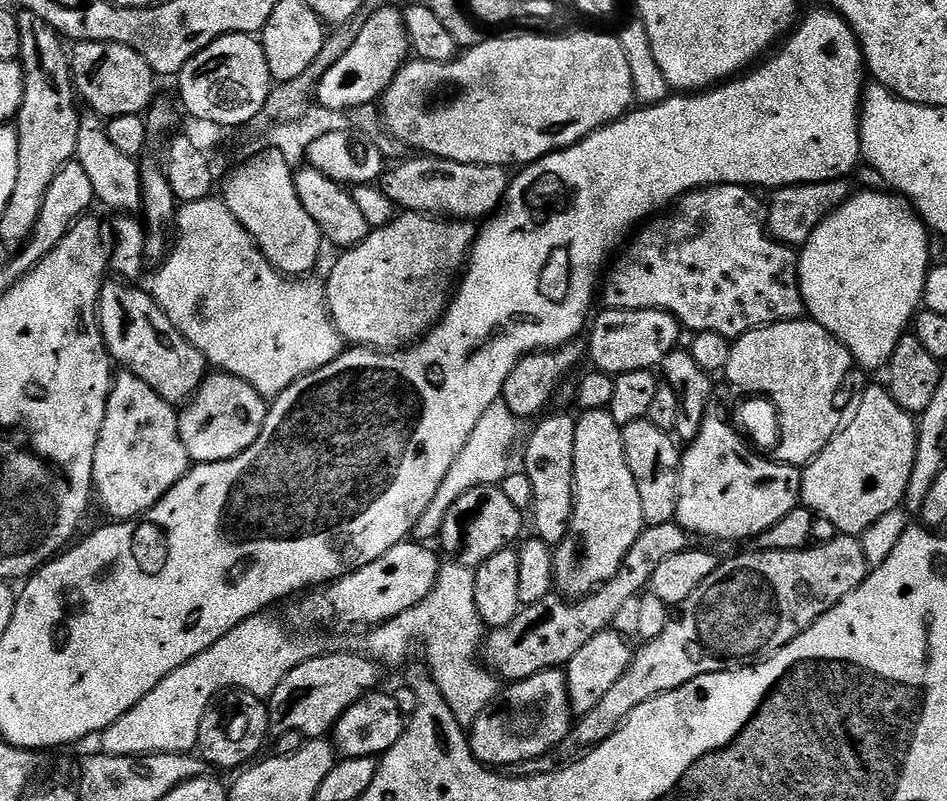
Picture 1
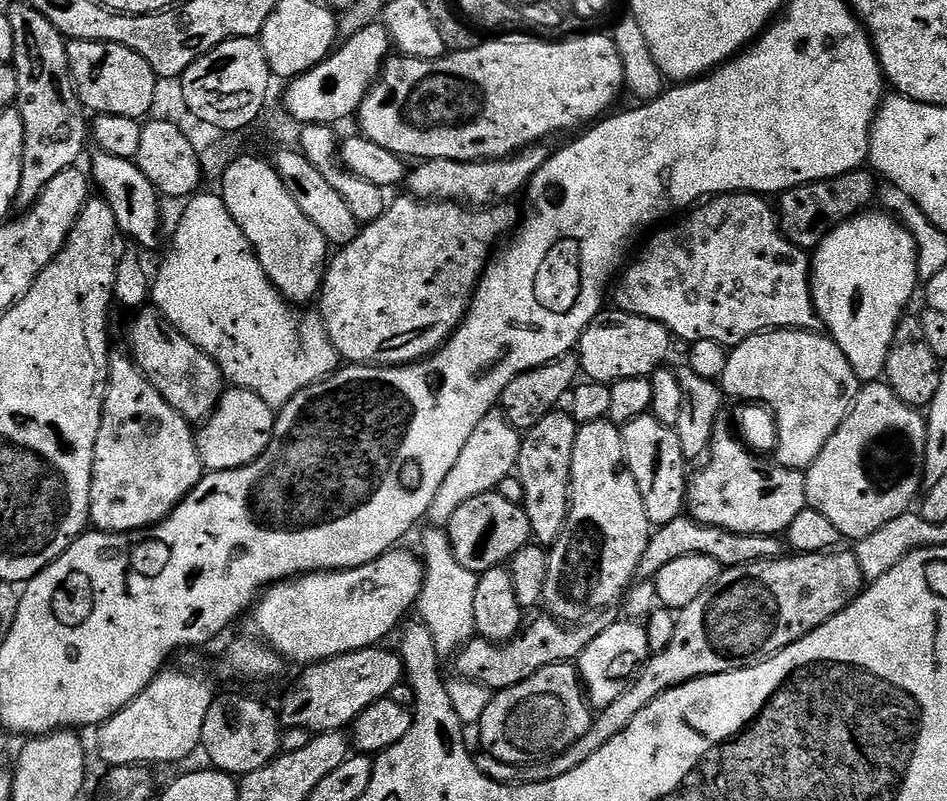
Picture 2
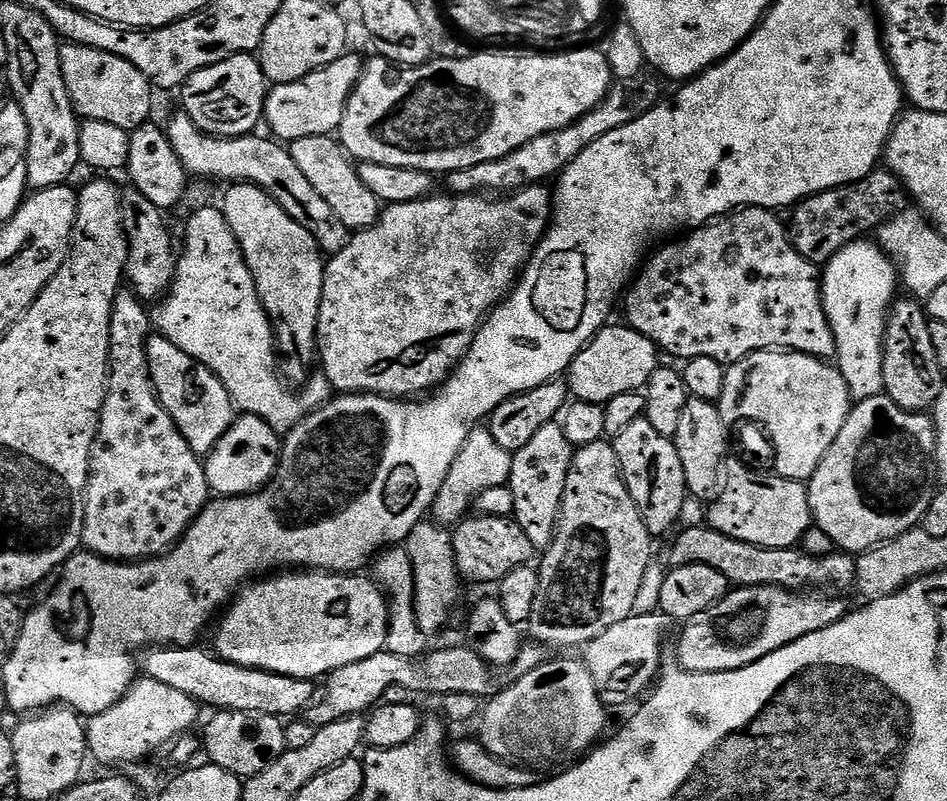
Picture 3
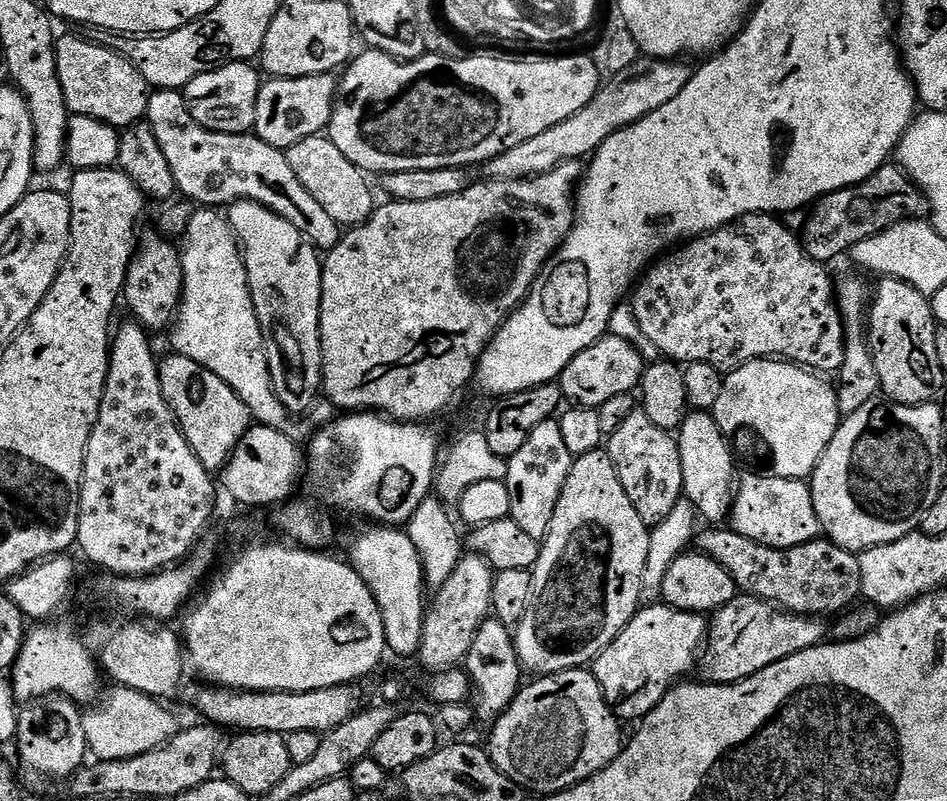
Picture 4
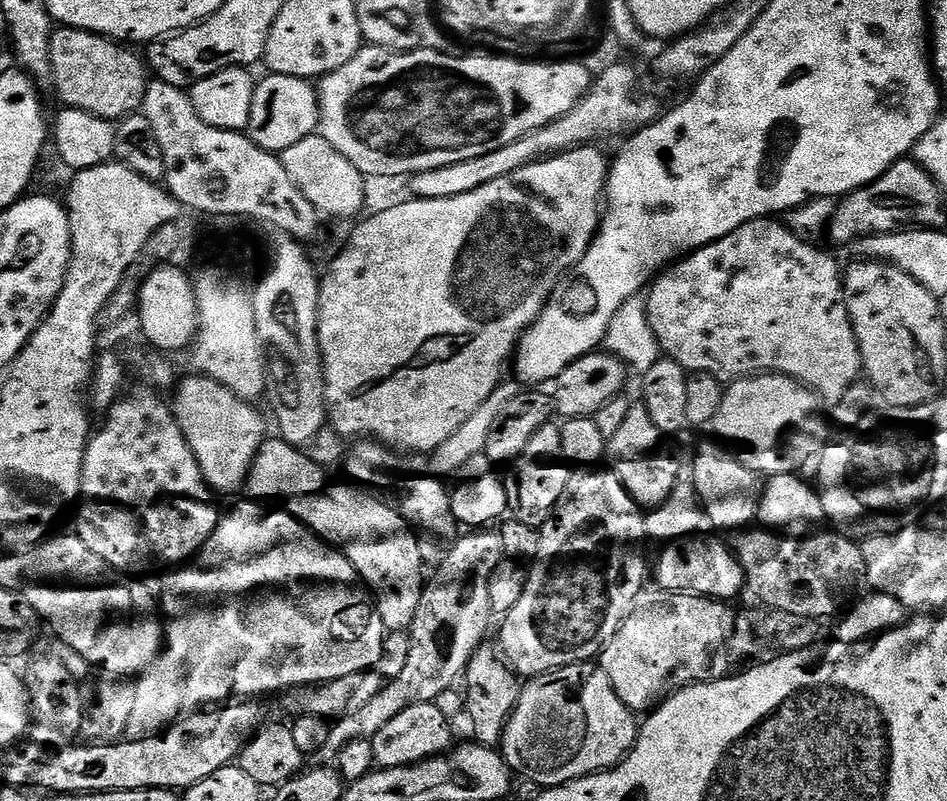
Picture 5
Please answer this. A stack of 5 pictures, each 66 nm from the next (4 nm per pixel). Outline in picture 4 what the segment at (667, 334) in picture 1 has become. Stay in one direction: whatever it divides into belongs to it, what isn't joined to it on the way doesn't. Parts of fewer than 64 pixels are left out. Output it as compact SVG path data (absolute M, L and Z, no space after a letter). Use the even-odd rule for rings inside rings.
M605 334L595 340L589 348L582 350L566 366L560 375L560 394L565 401L581 408L599 409L610 398L627 392L635 393L640 387L640 379L644 376L646 361L644 356L628 340L611 334Z

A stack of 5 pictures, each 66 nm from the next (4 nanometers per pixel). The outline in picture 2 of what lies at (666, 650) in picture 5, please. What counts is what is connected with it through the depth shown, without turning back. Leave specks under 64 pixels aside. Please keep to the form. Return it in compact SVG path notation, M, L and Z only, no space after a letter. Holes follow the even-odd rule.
M640 622L623 623L612 624L600 633L597 631L578 657L578 671L588 703L596 710L610 706L610 702L618 702L618 698L622 698L628 685L648 662L650 651L645 625Z

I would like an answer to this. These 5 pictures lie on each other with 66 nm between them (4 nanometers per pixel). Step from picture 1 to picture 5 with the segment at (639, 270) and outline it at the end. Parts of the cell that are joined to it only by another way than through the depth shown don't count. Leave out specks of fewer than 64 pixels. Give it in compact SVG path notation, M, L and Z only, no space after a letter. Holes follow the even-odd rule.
M776 218L748 220L722 238L687 253L683 258L677 259L671 266L665 267L651 281L646 292L650 330L654 330L654 338L660 344L661 353L667 354L671 359L678 361L686 370L713 372L715 376L721 378L732 378L748 370L743 370L743 368L748 368L751 364L773 364L776 367L773 369L783 370L787 375L803 382L813 392L823 397L825 401L828 399L828 402L835 402L842 398L842 394L846 394L850 385L855 383L856 374L860 374L862 370L860 347L852 329L852 319L848 317L848 302L844 298L842 268L836 265L836 260L830 253L823 252L822 249L815 248L812 244L807 244L803 240L805 237L799 231L793 230L787 223L785 223L786 225L779 224L778 221L779 219Z

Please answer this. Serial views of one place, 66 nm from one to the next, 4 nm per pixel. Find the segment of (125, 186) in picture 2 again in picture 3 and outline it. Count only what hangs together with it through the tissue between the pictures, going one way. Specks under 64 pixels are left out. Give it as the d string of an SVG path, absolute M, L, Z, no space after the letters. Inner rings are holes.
M128 190L121 195L122 226L128 239L128 266L126 280L139 300L160 302L169 295L175 278L178 244L172 241L172 232L164 221L165 213L150 198L140 192Z

